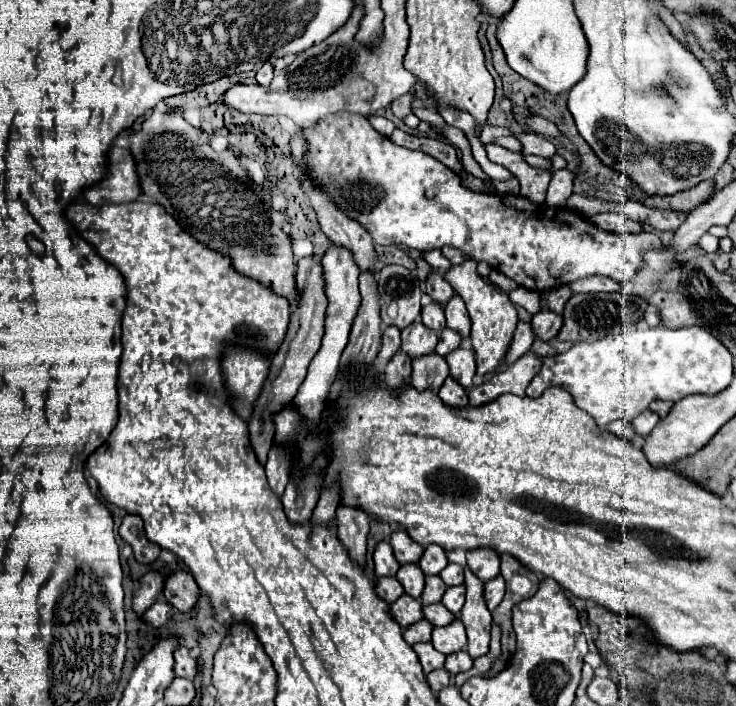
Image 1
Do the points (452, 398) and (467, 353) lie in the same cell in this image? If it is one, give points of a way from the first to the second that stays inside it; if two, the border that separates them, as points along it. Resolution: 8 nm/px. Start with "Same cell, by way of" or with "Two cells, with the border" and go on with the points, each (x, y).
Two cells, with the border (450, 375), (453, 376), (456, 380), (458, 380), (458, 382), (468, 390)

